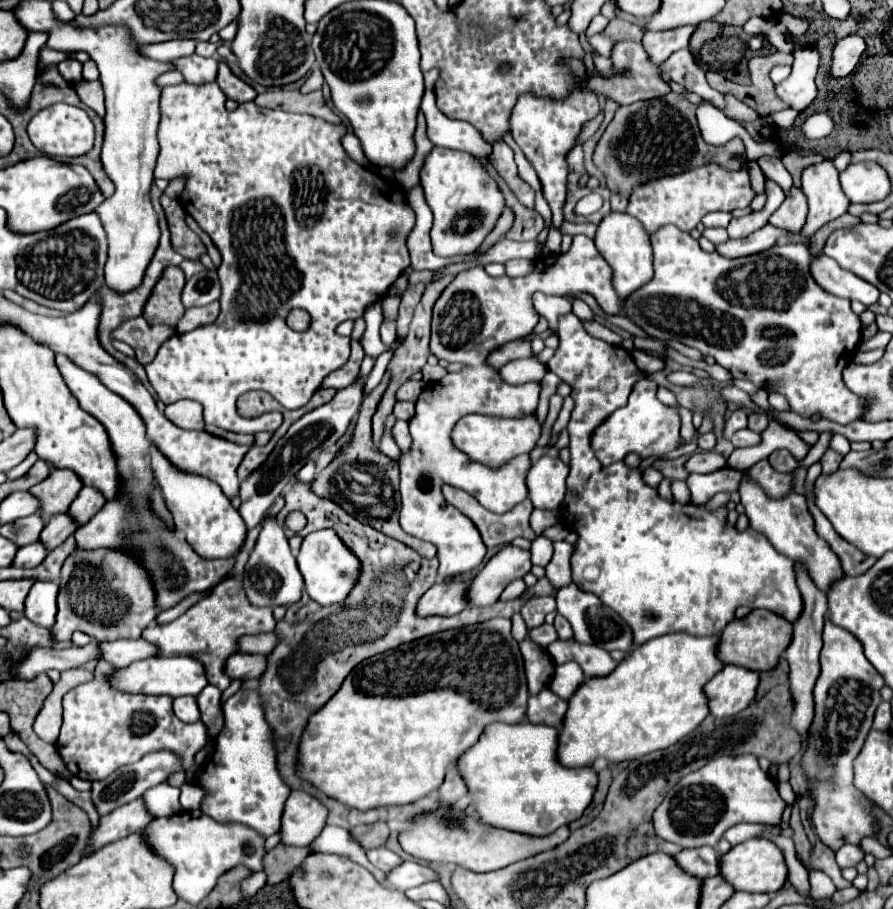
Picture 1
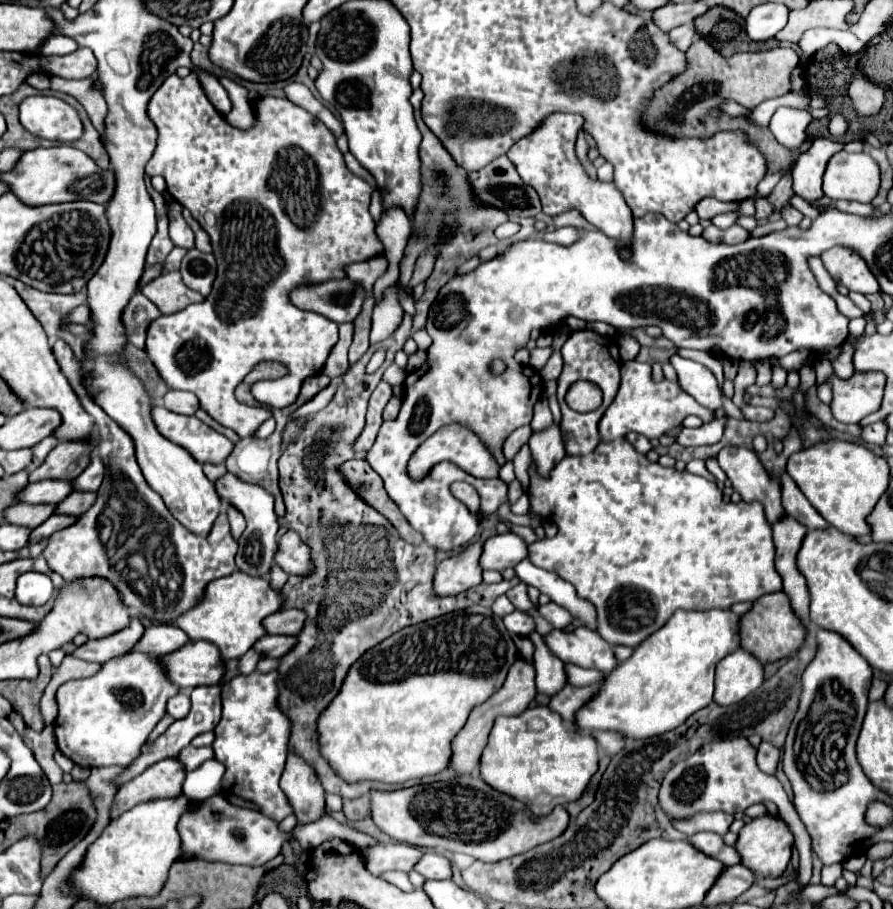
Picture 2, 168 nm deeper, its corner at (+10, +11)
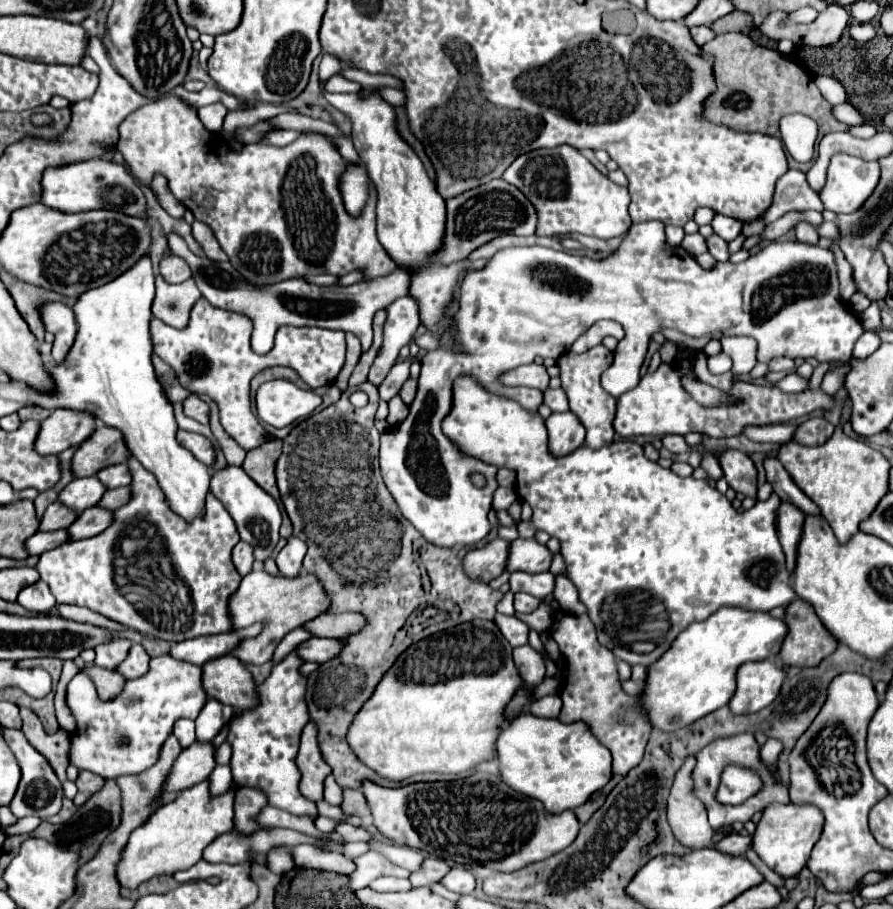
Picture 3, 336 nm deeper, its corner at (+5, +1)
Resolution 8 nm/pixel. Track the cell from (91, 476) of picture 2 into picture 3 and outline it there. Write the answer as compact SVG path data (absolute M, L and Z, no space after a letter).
M110 465L102 471L98 471L96 475L100 479L100 483L106 487L106 489L116 489L116 487L124 487L130 483L130 473L126 469L126 465Z

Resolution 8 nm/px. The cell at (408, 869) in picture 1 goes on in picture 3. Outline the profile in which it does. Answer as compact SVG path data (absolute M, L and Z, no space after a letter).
M452 867L440 881L446 889L454 891L454 893L472 893L476 883L474 883L474 875L464 869L464 867Z

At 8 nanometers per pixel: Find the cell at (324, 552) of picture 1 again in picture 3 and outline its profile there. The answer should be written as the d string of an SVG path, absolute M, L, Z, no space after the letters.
M290 537L286 547L276 555L276 565L282 575L296 577L302 571L302 559L306 555L306 543L298 537Z

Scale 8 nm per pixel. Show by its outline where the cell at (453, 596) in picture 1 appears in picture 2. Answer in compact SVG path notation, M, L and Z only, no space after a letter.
M485 541L469 543L461 553L443 559L437 565L435 573L435 593L439 595L457 595L481 583L479 557Z

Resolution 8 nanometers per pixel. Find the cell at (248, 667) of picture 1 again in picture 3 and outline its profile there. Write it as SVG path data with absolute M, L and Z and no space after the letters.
M312 637L312 639L304 641L302 645L298 645L294 651L298 653L298 657L302 661L322 663L322 661L328 661L328 657L334 657L340 651L340 647L342 647L342 643L338 639Z

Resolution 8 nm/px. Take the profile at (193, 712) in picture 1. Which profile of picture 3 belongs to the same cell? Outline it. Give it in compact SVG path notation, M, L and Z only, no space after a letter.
M178 719L174 723L174 735L178 737L180 745L188 747L194 743L194 721L192 719Z

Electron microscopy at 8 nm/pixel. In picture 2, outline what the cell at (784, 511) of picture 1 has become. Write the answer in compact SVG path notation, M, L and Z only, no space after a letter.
M723 447L717 459L743 501L761 501L769 523L781 519L785 513L781 507L781 487L777 481L769 479L755 451L747 447Z

